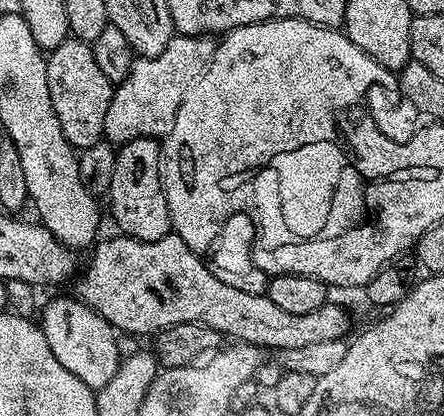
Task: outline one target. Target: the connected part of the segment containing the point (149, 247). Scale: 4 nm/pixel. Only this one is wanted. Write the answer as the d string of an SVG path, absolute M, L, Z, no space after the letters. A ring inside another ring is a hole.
M171 232L164 239L156 239L155 241L138 241L134 237L127 237L125 235L114 235L111 241L99 240L97 244L93 246L92 252L94 254L90 257L90 262L86 265L86 274L82 278L79 276L78 281L78 293L76 292L77 300L82 301L90 309L94 309L99 313L110 325L114 326L115 330L135 334L143 335L142 333L151 333L151 335L157 334L163 329L173 329L175 325L180 323L196 323L197 325L203 325L209 329L215 329L217 333L221 333L223 338L233 339L235 342L243 345L256 345L263 351L281 351L288 349L290 351L296 351L297 349L303 349L310 346L312 343L324 343L328 339L336 339L337 341L349 338L350 333L350 313L342 305L337 305L334 299L327 300L326 304L316 307L316 311L308 311L308 315L291 315L289 311L282 310L281 307L276 307L276 303L272 303L272 299L266 296L265 293L249 293L248 291L242 291L240 287L228 287L228 283L223 279L209 264L205 265L203 258L191 251L190 248L184 243L184 239L180 239L175 233Z

